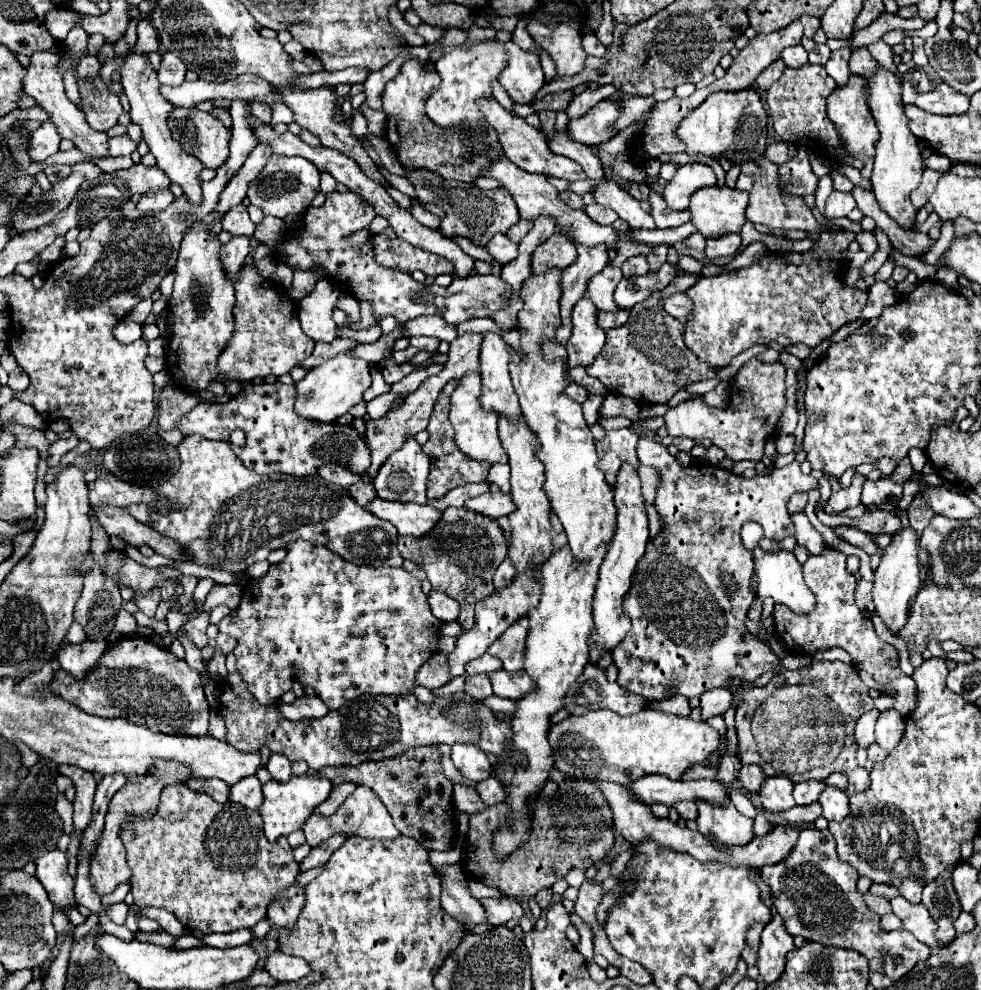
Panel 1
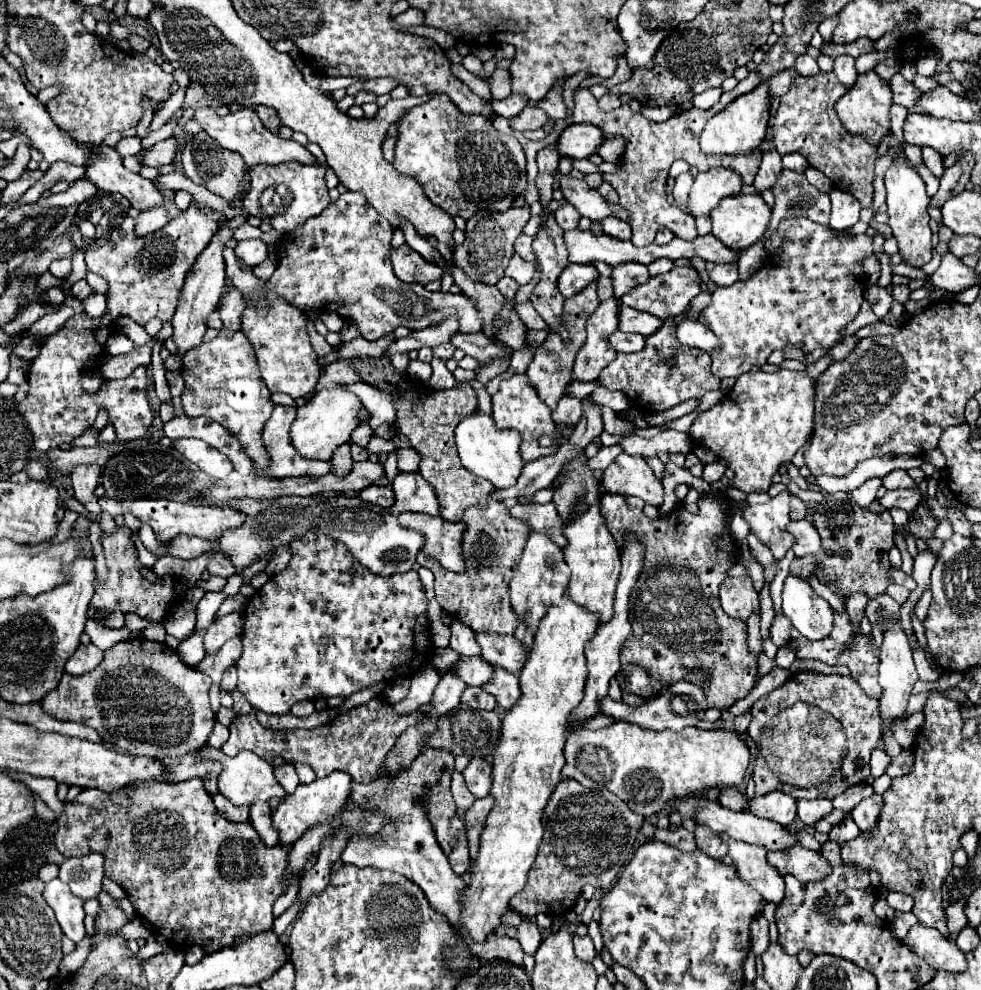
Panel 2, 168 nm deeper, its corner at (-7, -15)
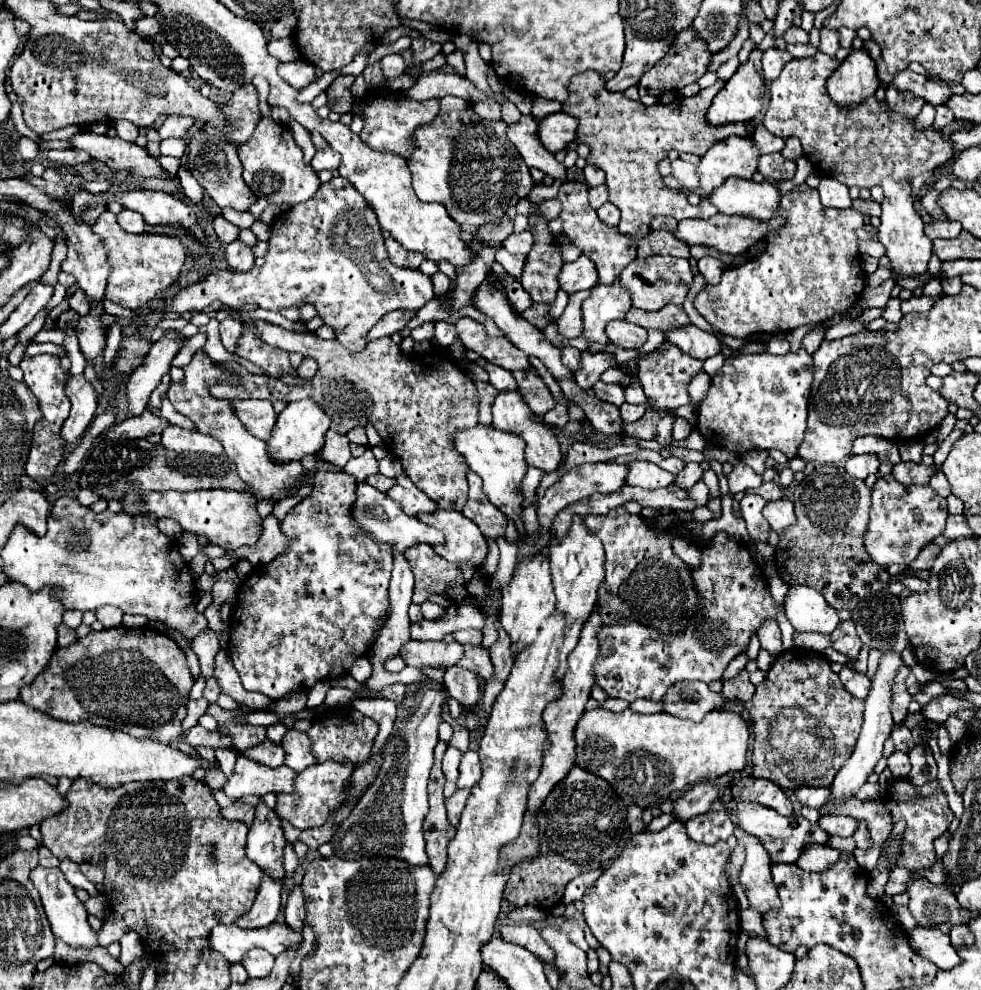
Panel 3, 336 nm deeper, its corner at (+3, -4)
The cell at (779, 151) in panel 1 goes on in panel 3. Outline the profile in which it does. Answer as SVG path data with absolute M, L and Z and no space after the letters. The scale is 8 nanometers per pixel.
M788 138L788 140L786 140L786 146L784 146L784 150L782 150L782 154L784 154L786 158L790 158L790 160L798 160L798 158L802 156L802 144L800 144L800 140Z

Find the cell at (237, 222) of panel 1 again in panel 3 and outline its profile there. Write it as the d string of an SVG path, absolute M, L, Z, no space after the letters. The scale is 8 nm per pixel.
M234 240L226 246L226 260L228 268L234 272L248 272L254 268L254 254L248 246L244 246L240 240Z

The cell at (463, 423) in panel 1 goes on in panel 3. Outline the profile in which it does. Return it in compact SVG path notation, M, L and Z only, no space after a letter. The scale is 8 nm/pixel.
M478 424L470 430L456 432L456 448L466 458L470 470L474 470L482 478L482 488L484 488L486 496L490 498L490 502L496 508L500 508L504 512L504 516L508 516L516 524L518 536L524 536L526 530L520 520L520 514L524 510L524 506L522 506L524 498L520 492L520 484L528 470L528 464L524 460L524 440L520 440L520 436L516 436L516 434L500 432L492 426Z

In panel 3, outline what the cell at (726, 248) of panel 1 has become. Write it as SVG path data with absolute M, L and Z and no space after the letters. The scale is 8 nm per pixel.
M704 256L704 258L698 260L698 270L704 276L706 284L718 284L720 282L720 276L724 272L724 264L718 258Z

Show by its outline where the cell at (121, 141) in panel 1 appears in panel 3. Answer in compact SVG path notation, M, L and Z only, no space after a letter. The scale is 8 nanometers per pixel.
M168 116L166 122L160 128L160 138L182 138L196 120L192 120L190 116Z

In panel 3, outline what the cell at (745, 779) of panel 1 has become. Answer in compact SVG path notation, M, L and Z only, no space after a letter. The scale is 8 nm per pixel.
M700 782L700 784L694 784L688 792L684 792L676 802L674 802L674 810L672 810L672 816L678 820L678 822L688 822L688 818L694 818L698 814L704 814L708 812L710 804L718 798L718 790L708 784L708 782Z

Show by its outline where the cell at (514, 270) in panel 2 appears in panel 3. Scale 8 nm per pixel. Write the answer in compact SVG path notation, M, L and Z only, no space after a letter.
M500 248L500 250L496 252L496 260L504 266L504 270L506 270L510 276L514 276L514 278L520 278L520 276L522 276L526 256L522 256L522 254L510 254L510 252L506 252L504 248Z

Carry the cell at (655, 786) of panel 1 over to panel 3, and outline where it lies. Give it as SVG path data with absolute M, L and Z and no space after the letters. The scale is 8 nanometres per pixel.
M728 802L728 808L732 810L732 814L738 816L742 828L756 836L760 840L760 844L768 850L772 864L794 864L800 858L800 852L804 852L804 848L808 844L828 844L830 836L828 832L824 832L818 824L808 822L802 814L792 814L792 816L780 816L776 810L772 808L764 808L758 804L744 804L744 802Z

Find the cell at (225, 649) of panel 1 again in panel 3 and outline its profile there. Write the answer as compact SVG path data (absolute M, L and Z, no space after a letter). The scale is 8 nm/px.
M208 678L208 680L206 680L206 688L204 688L204 694L202 694L202 696L204 696L208 702L216 702L218 694L220 694L220 686L218 686L216 678Z

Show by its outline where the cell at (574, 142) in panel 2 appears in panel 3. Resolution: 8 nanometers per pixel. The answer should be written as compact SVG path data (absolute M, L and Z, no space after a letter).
M564 112L544 116L538 124L538 138L542 146L554 154L558 150L564 150L572 140L576 140L576 124L578 120Z

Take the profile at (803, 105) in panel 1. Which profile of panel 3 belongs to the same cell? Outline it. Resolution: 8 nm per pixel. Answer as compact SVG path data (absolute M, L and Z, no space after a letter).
M820 50L814 56L790 60L782 68L780 76L770 86L770 108L764 114L764 126L772 134L776 134L780 138L788 138L788 136L800 138L802 148L804 148L804 156L812 162L814 170L820 176L836 178L846 186L874 188L880 184L882 176L892 176L894 180L912 180L914 176L920 176L922 172L928 172L940 164L946 164L954 156L952 138L944 140L944 134L940 130L934 130L934 128L916 130L914 118L892 112L886 100L878 100L876 96L870 96L868 100L854 104L850 108L838 106L828 96L826 84L824 84L824 81L839 65L836 63L830 66L830 62L836 62L836 58L832 58Z

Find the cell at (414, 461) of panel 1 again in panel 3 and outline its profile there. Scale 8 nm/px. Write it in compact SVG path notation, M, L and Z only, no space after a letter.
M400 474L396 480L398 482L396 482L394 488L388 490L388 496L394 498L394 500L398 500L402 504L402 508L404 508L406 514L418 516L420 512L434 512L438 508L434 504L434 500L430 500L422 490L418 490L410 482L410 478L406 474Z

